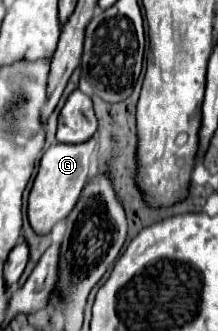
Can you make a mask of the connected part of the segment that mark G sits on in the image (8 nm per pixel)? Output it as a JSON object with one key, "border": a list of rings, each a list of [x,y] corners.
{"border":[[[89,139],[87,143],[81,143],[81,145],[55,143],[43,153],[37,177],[33,181],[33,187],[31,187],[31,193],[27,199],[27,219],[37,235],[47,235],[57,221],[65,219],[71,213],[71,209],[77,203],[81,189],[89,177],[89,161],[91,161],[93,147],[95,147],[93,139]]]}

